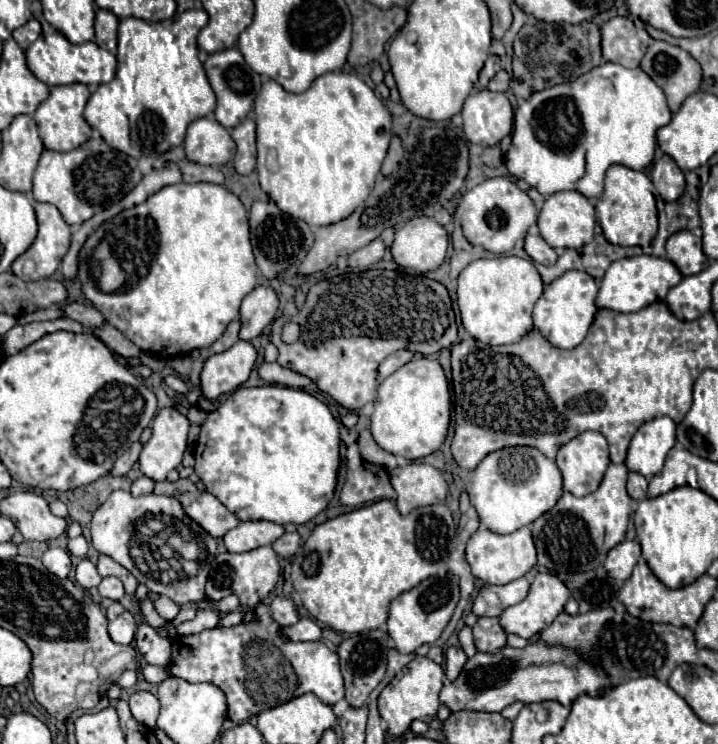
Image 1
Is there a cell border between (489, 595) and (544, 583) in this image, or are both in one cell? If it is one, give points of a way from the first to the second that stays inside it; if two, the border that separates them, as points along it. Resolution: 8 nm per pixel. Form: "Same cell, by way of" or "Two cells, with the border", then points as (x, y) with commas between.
Two cells, with the border (498, 617), (507, 608), (510, 608), (515, 604), (519, 604), (519, 602), (522, 602), (527, 597), (527, 594), (529, 593), (531, 578)

